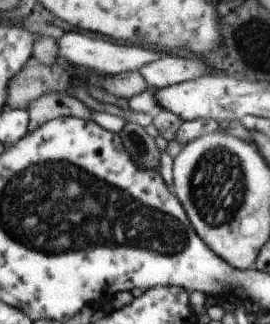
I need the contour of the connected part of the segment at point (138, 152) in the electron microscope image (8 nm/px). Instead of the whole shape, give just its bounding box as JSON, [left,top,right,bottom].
[120,123,160,169]

